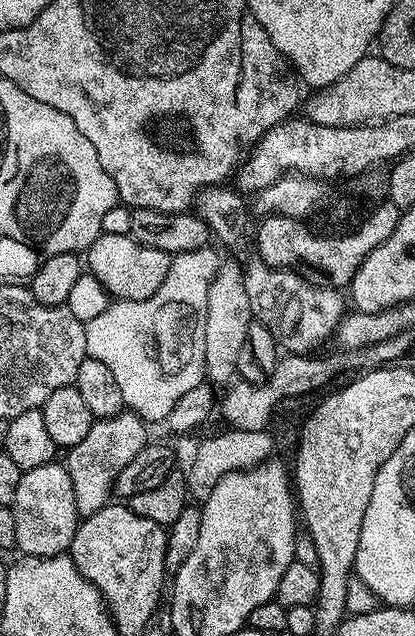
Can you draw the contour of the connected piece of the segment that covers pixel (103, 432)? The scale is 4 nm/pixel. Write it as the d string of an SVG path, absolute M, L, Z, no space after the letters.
M125 410L117 416L96 420L90 426L86 438L82 438L82 442L78 442L73 448L67 449L66 467L70 474L70 482L74 482L77 517L94 514L109 503L119 471L149 443L150 437L144 428L147 428L145 421L136 413Z

